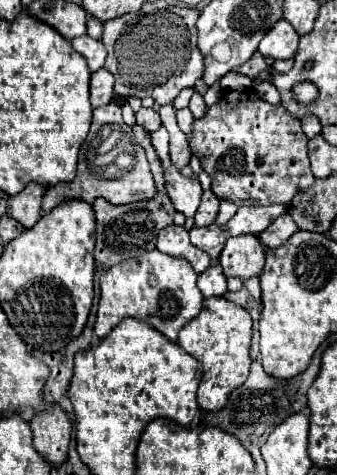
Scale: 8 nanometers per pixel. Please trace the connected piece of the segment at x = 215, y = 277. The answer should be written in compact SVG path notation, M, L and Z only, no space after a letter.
M211 264L201 276L199 276L199 290L205 298L211 296L223 296L227 292L227 278L219 264Z

